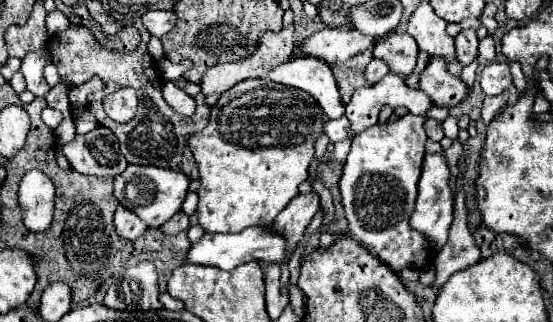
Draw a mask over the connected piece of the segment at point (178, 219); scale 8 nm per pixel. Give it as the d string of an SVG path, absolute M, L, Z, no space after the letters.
M177 212L169 222L165 222L159 230L163 232L163 234L179 234L179 232L183 232L183 230L187 230L189 228L189 216L185 216L183 212Z

